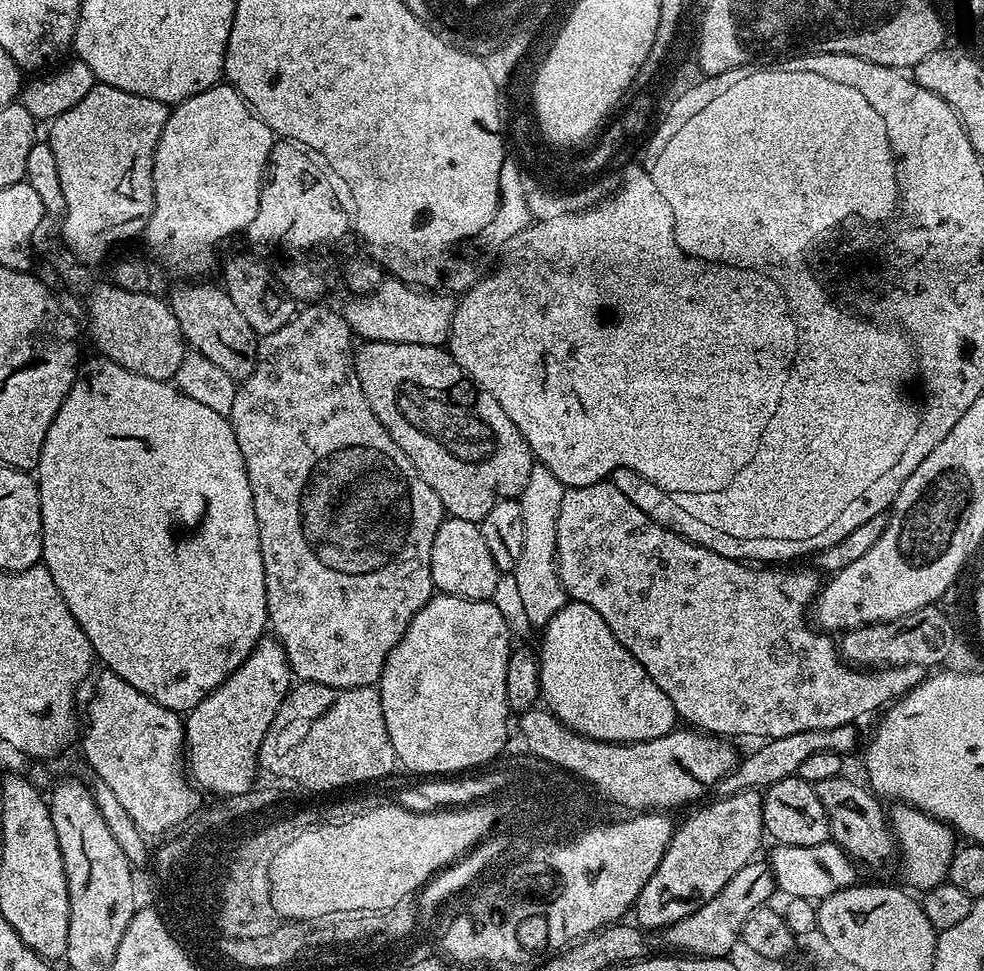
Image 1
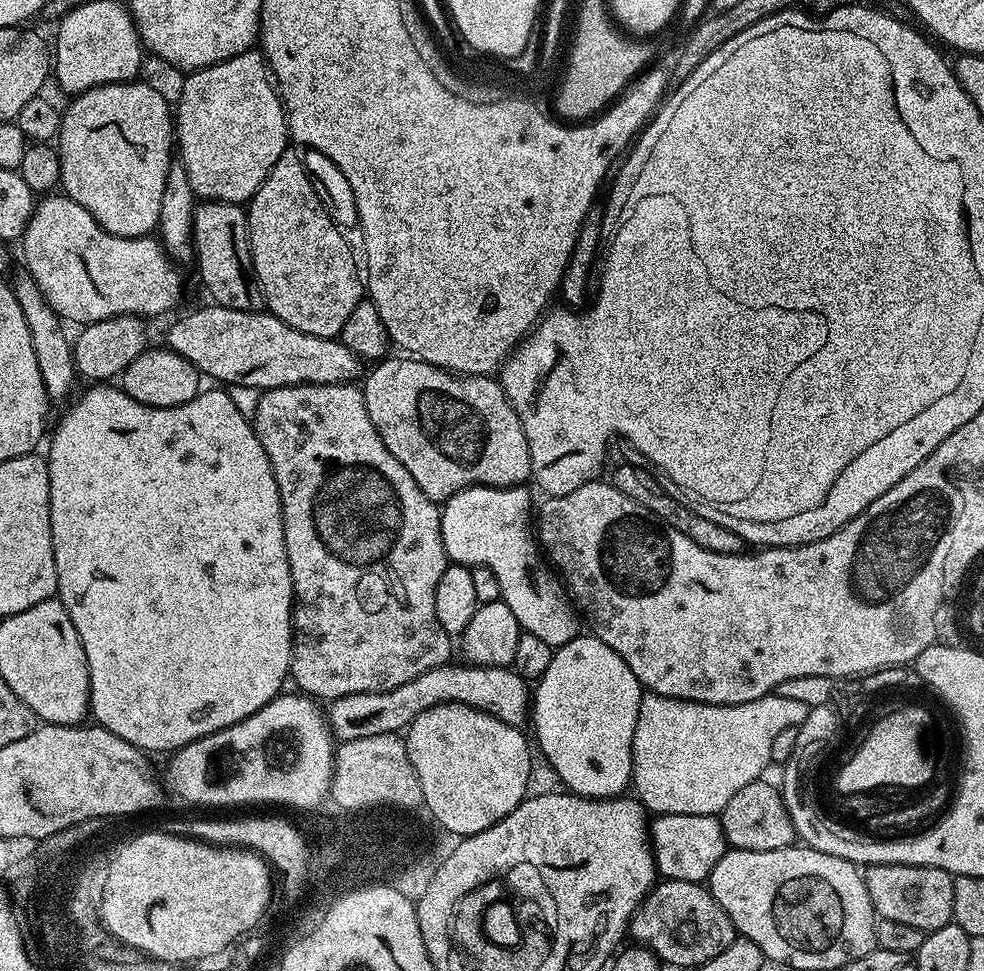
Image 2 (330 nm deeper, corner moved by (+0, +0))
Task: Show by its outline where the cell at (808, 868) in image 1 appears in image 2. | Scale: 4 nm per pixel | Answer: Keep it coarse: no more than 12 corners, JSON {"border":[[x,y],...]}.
{"border":[[660,814],[663,879],[707,881],[726,851],[719,815]]}

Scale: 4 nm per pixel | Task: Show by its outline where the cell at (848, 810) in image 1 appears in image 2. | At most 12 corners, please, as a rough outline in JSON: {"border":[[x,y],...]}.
{"border":[[870,864],[877,917],[926,934],[953,923],[954,877]]}

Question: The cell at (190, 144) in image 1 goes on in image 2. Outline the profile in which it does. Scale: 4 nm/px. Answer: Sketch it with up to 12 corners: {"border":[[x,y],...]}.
{"border":[[263,52],[189,71],[193,194],[247,205],[290,144]]}

